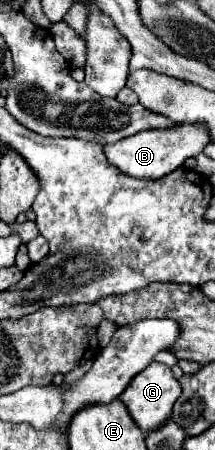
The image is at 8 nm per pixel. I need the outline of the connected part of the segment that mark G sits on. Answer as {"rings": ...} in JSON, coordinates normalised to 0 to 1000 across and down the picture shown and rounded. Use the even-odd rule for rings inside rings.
{"rings":[[[721,802],[721,807],[684,811],[647,833],[628,833],[628,842],[600,851],[591,869],[572,869],[572,878],[553,887],[581,896],[600,922],[647,944],[647,953],[665,953],[684,962],[684,958],[740,953],[795,927],[805,896],[823,891],[833,878],[842,878],[842,856],[805,838],[795,820],[777,811]]]}

